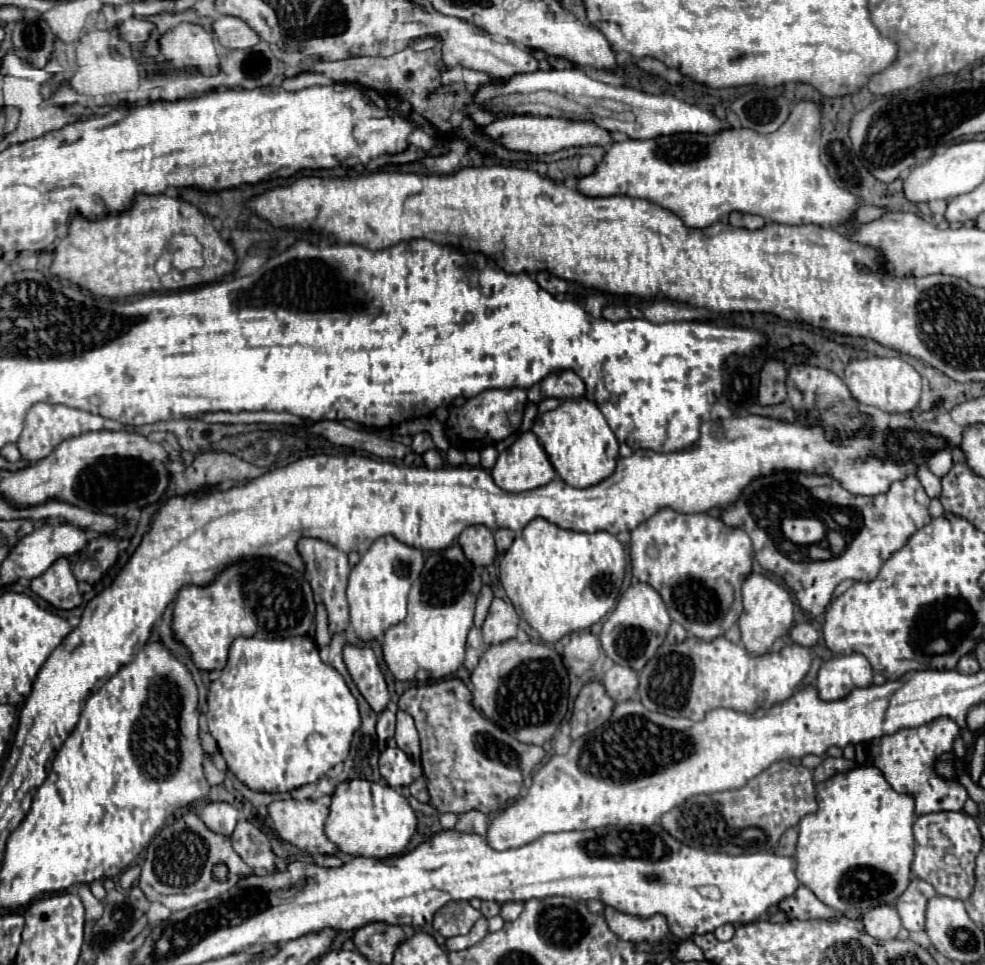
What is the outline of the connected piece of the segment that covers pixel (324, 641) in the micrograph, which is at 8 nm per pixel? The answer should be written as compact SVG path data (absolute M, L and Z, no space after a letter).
M322 605L316 607L316 635L314 635L314 641L318 647L326 647L330 643L332 635L328 631L328 619L326 619L326 611Z

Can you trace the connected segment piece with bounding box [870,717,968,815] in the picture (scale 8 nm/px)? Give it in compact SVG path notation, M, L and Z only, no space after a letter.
M938 717L930 721L930 725L920 725L918 729L900 729L894 735L882 735L870 741L872 763L882 771L882 775L886 777L894 791L914 797L916 815L962 809L968 797L966 789L954 779L940 777L934 769L942 755L954 751L954 741L960 735L962 735L960 725L956 721L950 721L950 717Z

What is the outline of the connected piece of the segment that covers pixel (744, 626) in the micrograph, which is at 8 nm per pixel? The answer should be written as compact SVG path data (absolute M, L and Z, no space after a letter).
M752 573L742 585L742 601L744 601L744 611L738 619L738 627L742 633L742 645L754 657L766 655L772 651L774 641L778 637L784 637L792 627L794 603L790 599L790 593L782 585L774 583L772 579Z

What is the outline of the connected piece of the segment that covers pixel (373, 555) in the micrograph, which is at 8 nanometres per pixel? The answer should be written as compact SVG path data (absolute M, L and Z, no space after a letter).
M384 535L362 555L360 563L348 577L348 603L350 603L350 625L362 641L380 637L388 627L398 625L406 619L406 601L410 585L418 579L424 567L424 553L398 541L394 535Z

